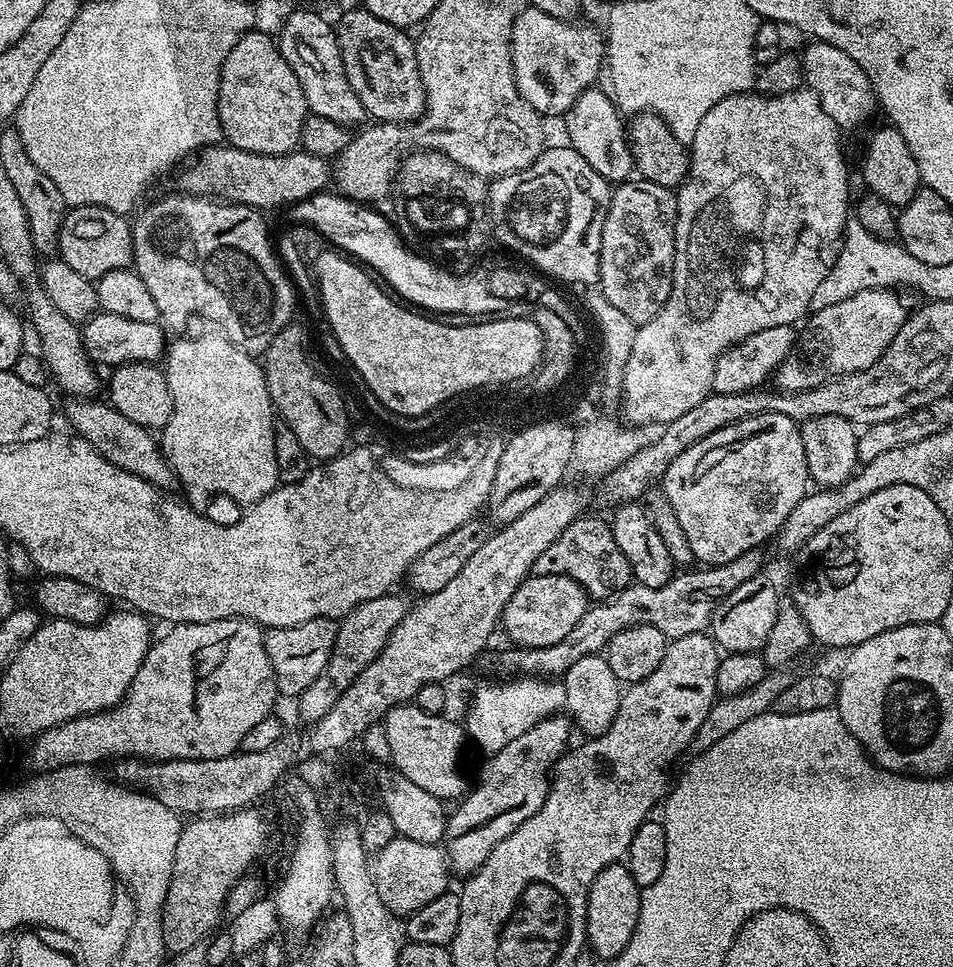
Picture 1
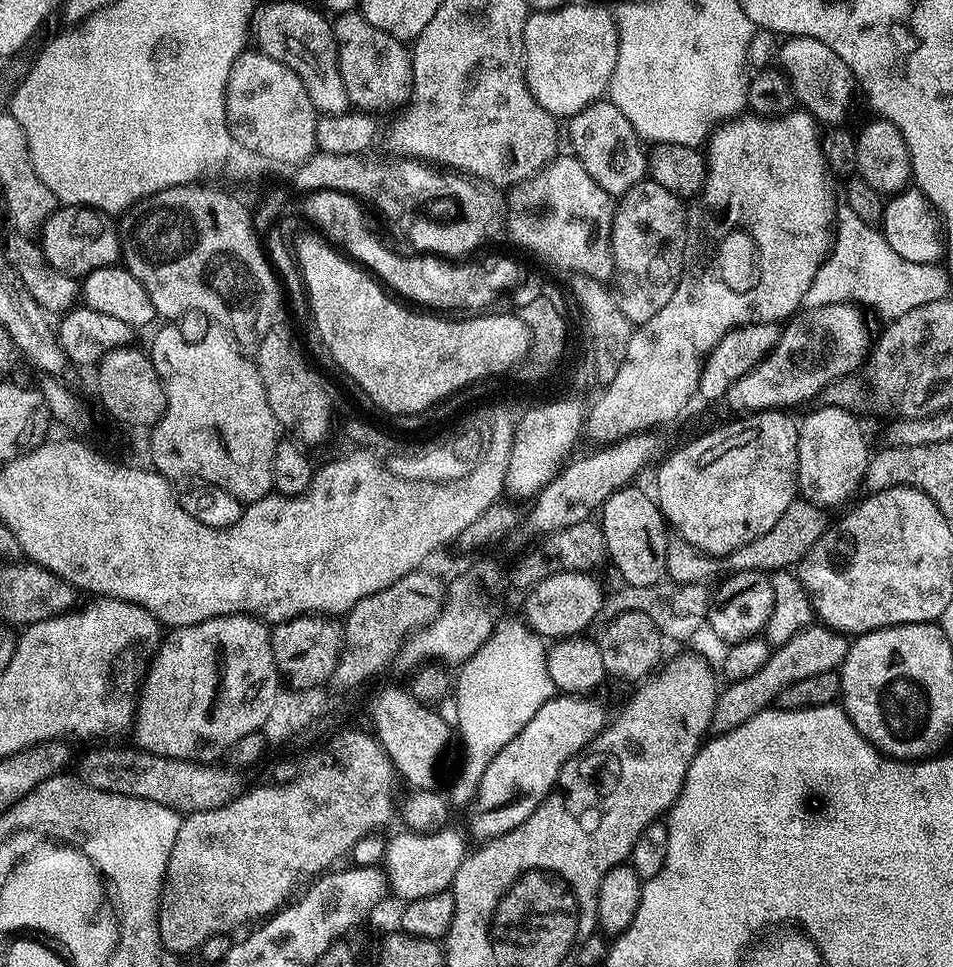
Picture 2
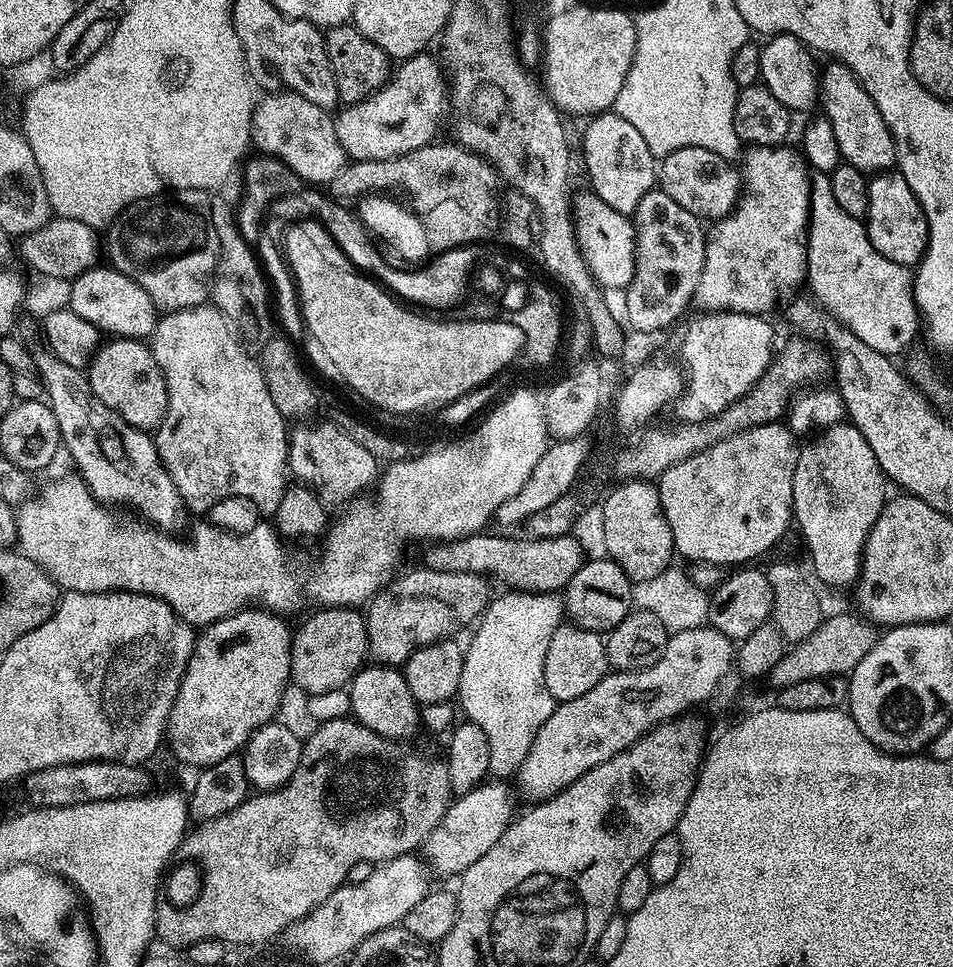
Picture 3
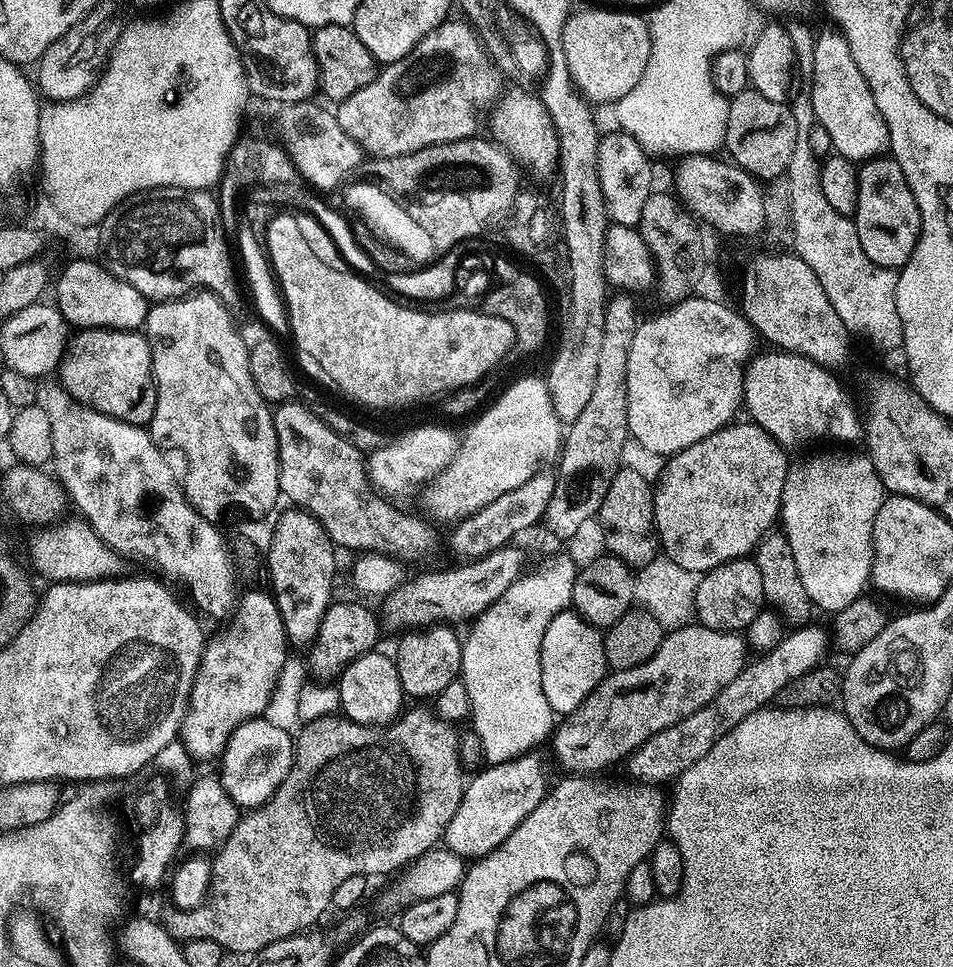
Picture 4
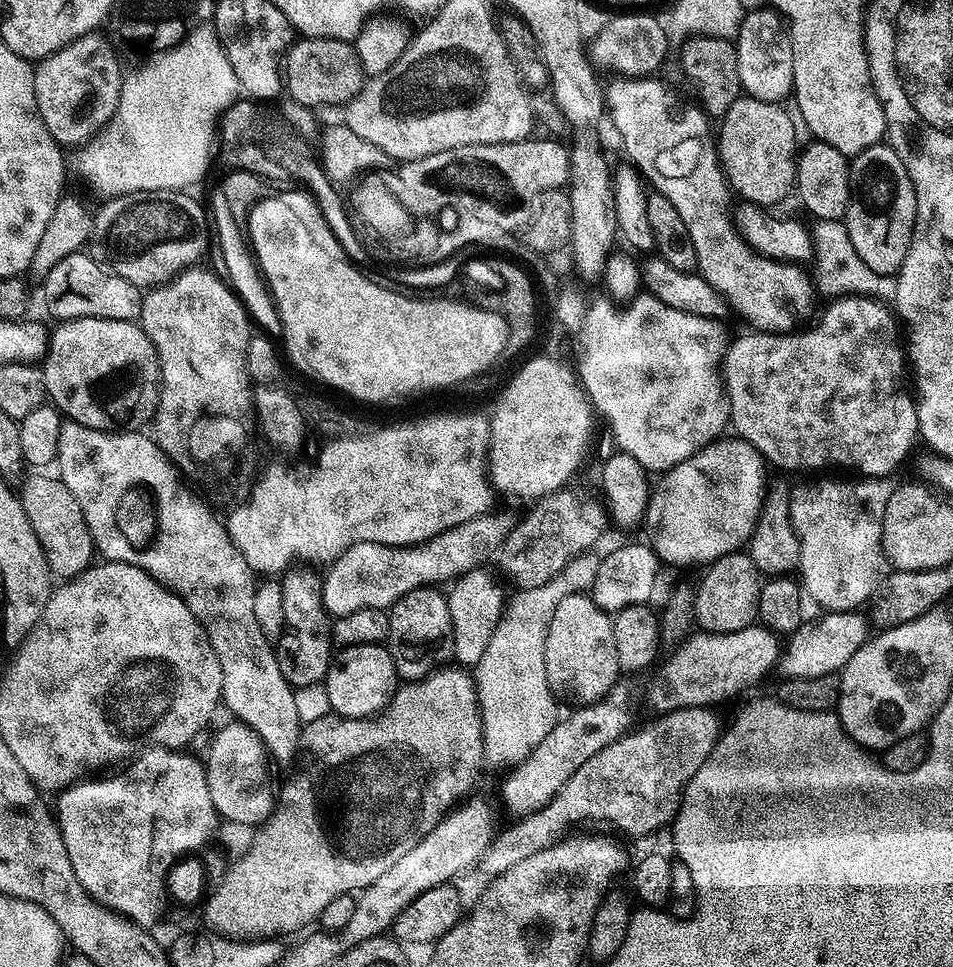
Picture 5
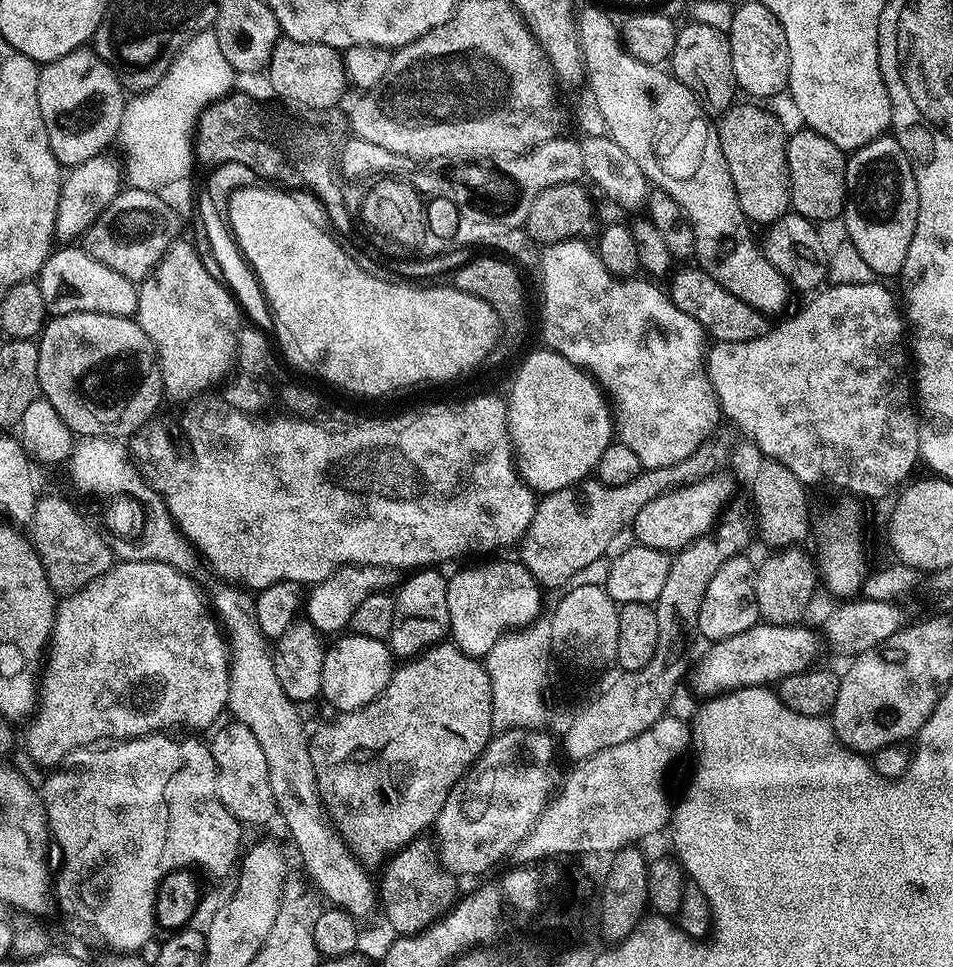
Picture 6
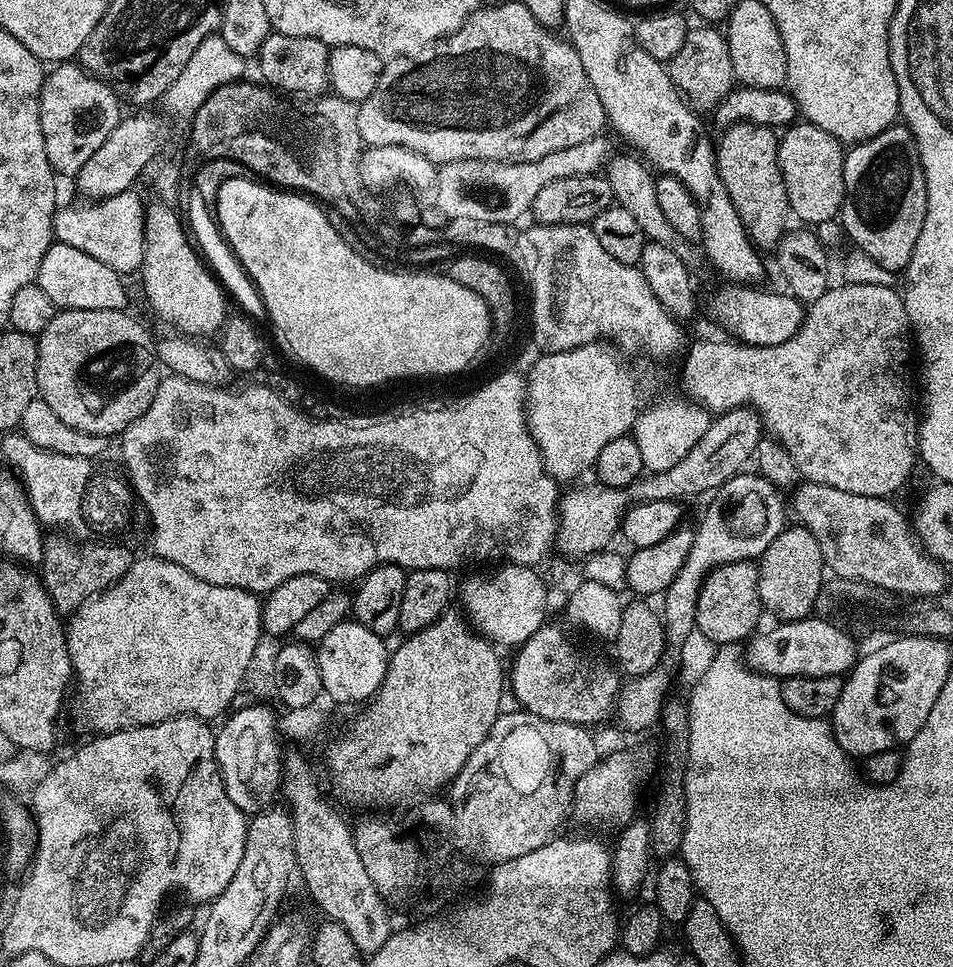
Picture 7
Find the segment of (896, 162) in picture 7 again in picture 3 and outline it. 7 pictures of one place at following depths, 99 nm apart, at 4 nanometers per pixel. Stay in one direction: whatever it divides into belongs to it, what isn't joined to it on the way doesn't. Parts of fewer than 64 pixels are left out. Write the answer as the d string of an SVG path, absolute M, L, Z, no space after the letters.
M899 170L878 172L869 179L866 225L874 249L891 262L915 266L928 249L928 219Z

